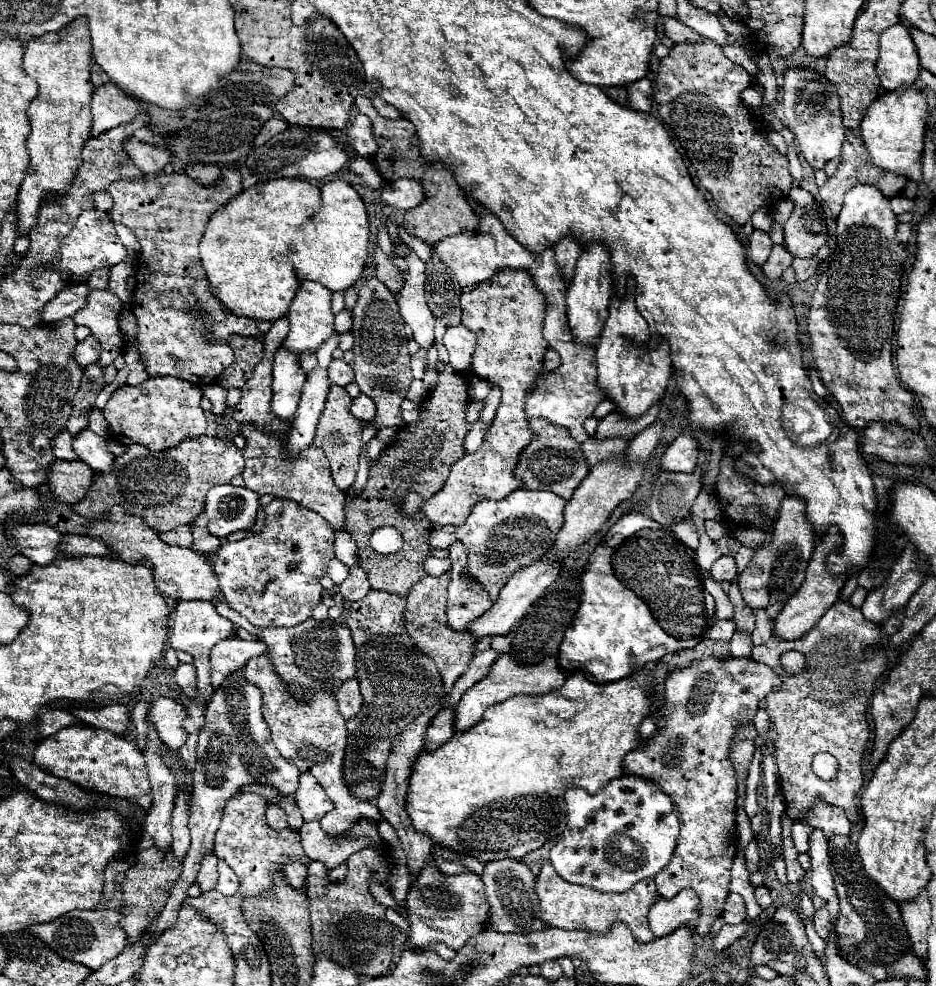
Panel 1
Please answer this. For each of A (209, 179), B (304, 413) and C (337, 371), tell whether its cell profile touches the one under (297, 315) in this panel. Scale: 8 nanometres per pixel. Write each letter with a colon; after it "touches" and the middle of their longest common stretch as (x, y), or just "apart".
A: apart
B: touches (324, 341)
C: apart

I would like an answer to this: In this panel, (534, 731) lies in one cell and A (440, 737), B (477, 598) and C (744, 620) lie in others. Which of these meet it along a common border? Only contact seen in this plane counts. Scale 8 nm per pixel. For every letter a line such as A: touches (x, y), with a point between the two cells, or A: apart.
A: touches (439, 746)
B: apart
C: apart

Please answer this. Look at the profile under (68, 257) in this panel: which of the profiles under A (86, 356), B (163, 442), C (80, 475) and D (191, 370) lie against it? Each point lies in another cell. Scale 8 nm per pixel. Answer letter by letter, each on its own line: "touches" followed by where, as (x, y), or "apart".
A: apart
B: apart
C: apart
D: touches (110, 218)

